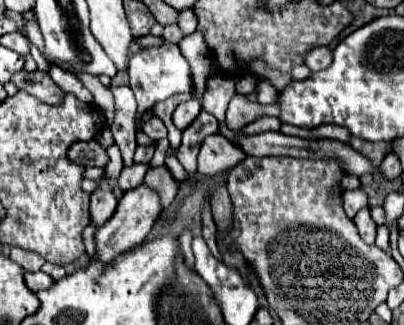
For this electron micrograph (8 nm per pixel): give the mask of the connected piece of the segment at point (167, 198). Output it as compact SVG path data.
M166 165L150 169L146 173L146 177L144 177L144 185L148 185L150 189L154 189L158 193L162 209L166 209L174 201L174 197L178 193L176 181L174 181L174 177L172 177L172 173L170 173L170 169Z

